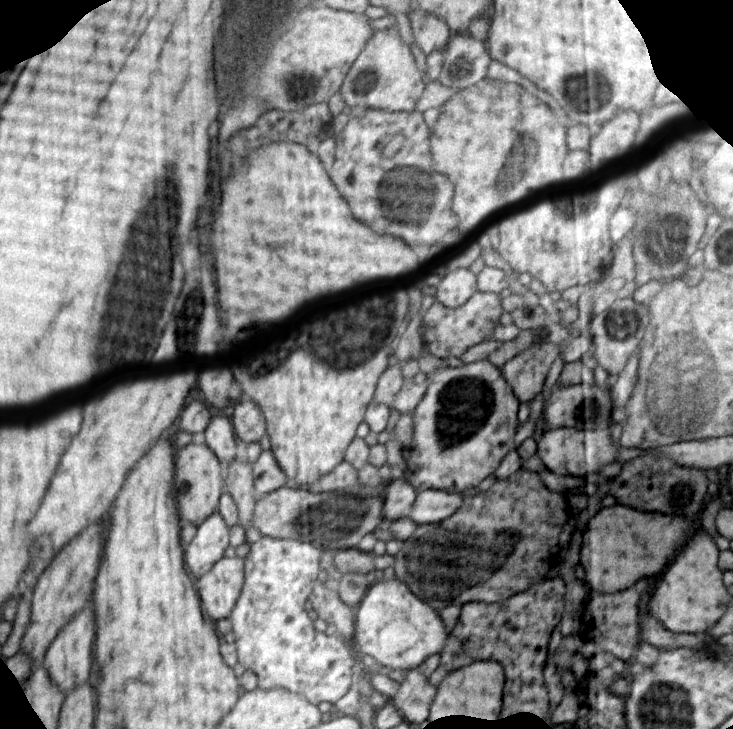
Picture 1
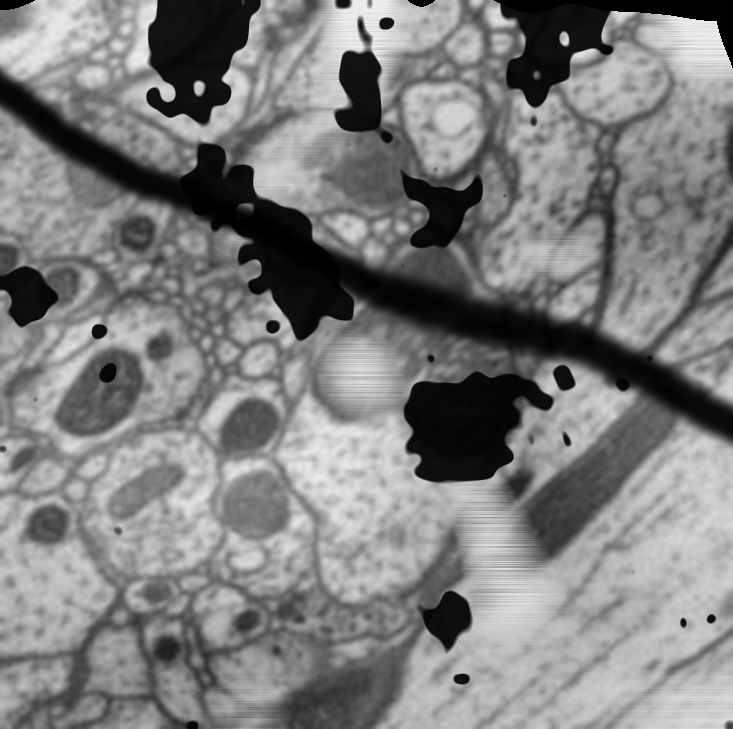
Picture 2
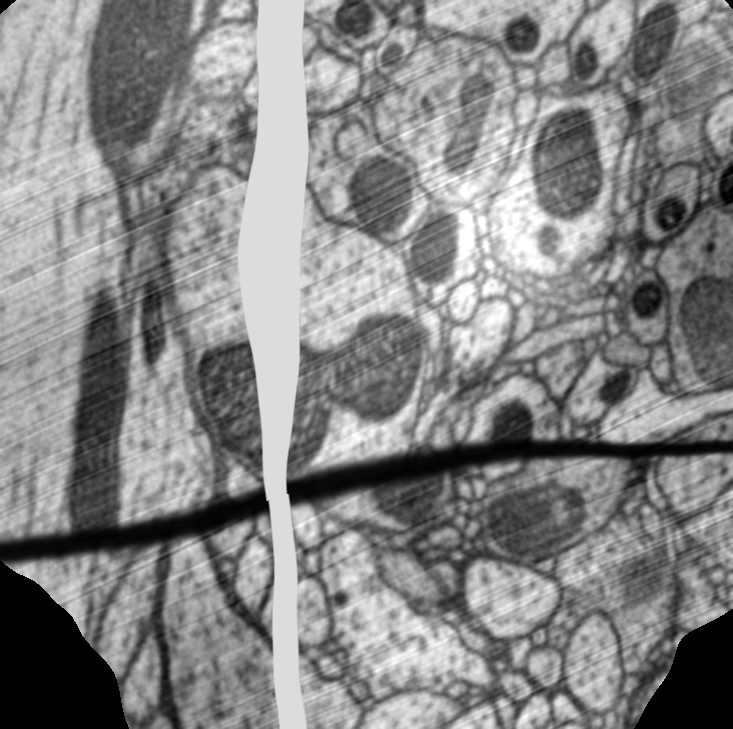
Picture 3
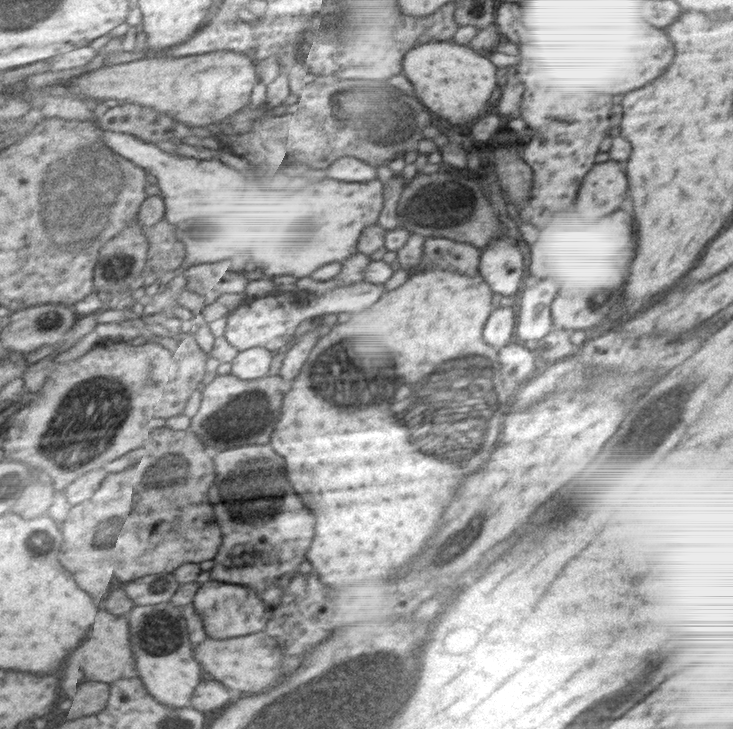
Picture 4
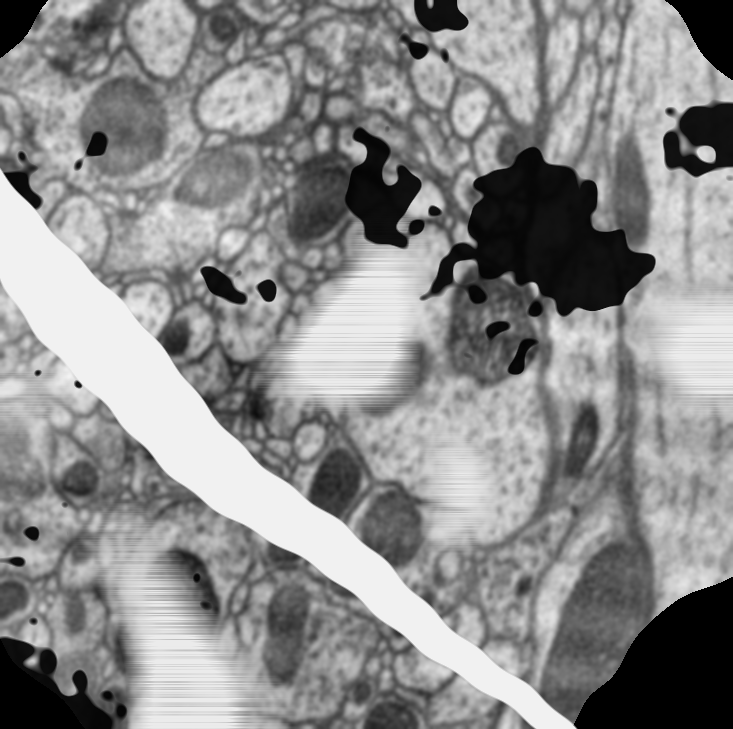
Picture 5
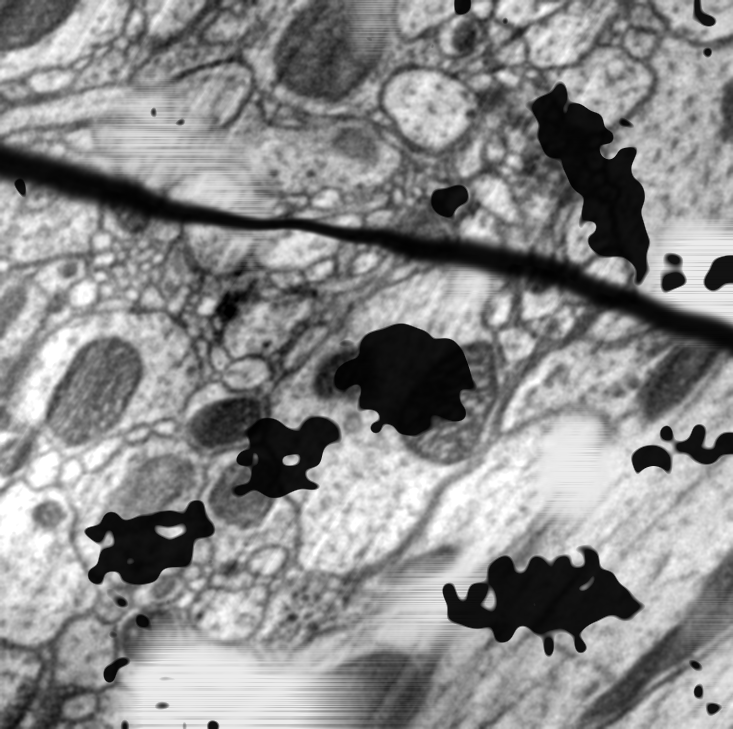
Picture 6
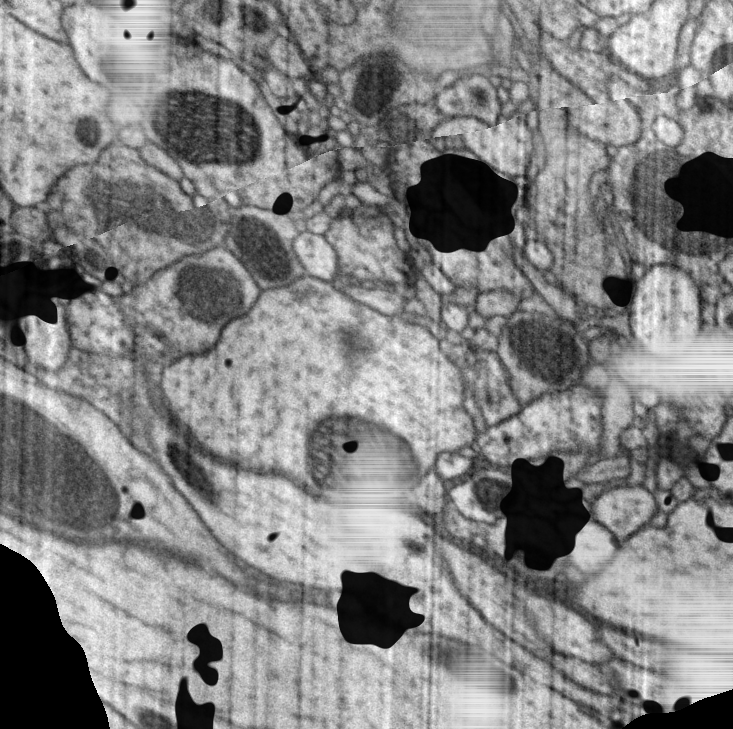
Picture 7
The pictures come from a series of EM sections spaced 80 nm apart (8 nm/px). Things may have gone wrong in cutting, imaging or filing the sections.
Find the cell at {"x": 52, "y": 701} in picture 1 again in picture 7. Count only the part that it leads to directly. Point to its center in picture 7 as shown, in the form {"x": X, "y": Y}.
{"x": 645, "y": 688}

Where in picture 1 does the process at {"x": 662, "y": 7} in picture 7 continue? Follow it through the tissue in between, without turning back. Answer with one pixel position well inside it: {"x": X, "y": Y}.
{"x": 689, "y": 597}

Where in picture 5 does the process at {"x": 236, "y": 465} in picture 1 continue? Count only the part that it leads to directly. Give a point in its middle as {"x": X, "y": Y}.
{"x": 429, "y": 134}

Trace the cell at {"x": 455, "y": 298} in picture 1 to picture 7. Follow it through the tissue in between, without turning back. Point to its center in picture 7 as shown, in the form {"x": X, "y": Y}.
{"x": 316, "y": 256}

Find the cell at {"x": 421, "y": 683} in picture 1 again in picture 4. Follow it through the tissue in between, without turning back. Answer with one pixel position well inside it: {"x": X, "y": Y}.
{"x": 477, "y": 8}

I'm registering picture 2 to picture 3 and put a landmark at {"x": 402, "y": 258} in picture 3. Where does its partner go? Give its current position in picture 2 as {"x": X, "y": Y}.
{"x": 276, "y": 441}

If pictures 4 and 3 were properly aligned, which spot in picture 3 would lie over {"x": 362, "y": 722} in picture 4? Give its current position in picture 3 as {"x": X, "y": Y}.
{"x": 106, "y": 82}

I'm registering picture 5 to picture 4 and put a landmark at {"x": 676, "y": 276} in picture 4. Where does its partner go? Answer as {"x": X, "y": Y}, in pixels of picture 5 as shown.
{"x": 544, "y": 94}

